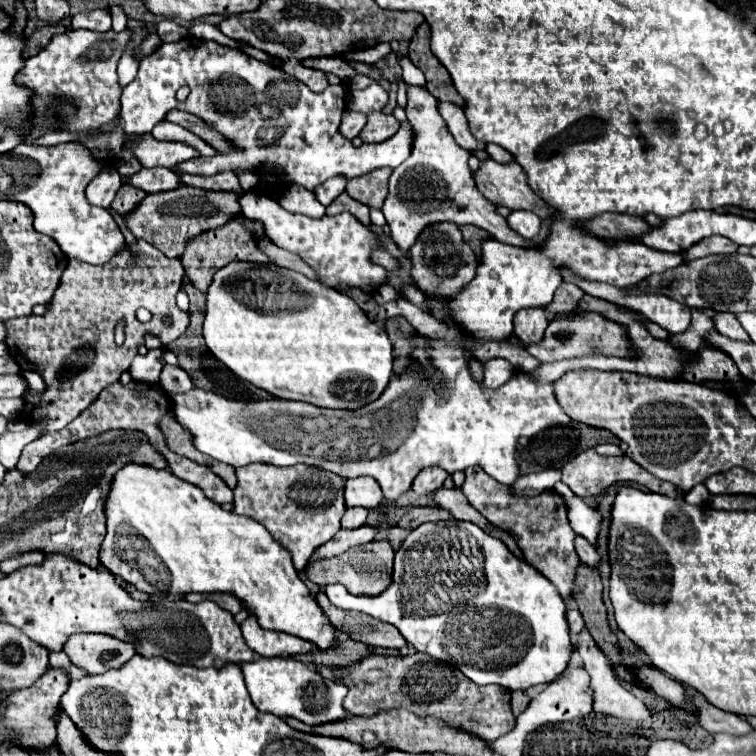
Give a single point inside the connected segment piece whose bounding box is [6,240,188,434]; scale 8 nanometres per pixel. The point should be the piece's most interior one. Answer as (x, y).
(72, 347)

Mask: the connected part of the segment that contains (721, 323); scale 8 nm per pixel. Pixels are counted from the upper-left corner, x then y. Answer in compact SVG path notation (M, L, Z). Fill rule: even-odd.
M718 312L718 314L712 318L712 322L714 322L714 328L716 328L720 334L724 334L724 336L728 336L728 338L732 338L732 340L751 341L746 330L740 328L740 322L736 320L736 314Z

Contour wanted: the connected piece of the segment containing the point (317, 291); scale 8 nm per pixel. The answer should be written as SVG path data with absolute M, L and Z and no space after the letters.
M230 262L228 266L220 268L214 274L214 282L208 288L208 296L206 296L206 314L208 316L204 320L204 340L206 340L206 346L210 348L210 352L222 364L226 364L236 376L240 376L246 382L252 382L254 386L258 386L258 388L274 394L276 398L302 400L302 402L310 402L314 406L324 406L324 408L362 408L364 404L370 404L372 400L380 398L382 392L384 392L384 388L388 386L388 382L392 378L392 360L394 358L392 358L392 342L390 342L386 330L380 328L376 322L372 322L350 296L344 296L336 288L328 288L328 286L316 282L316 280L308 280L306 276L302 276L302 274L298 274L294 270L280 268L276 264Z

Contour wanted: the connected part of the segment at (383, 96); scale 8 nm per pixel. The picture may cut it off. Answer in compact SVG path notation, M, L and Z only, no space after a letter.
M372 84L364 90L350 90L346 108L370 114L370 112L376 112L376 110L382 110L386 106L386 102L388 102L386 90L380 84Z

